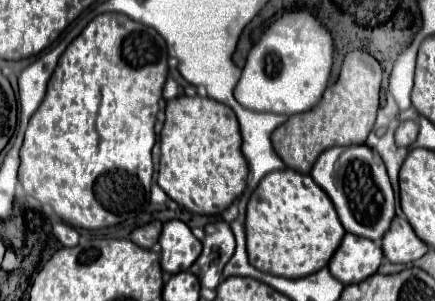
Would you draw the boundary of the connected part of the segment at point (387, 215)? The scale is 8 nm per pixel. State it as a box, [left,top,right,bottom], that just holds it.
[310,144,396,242]

